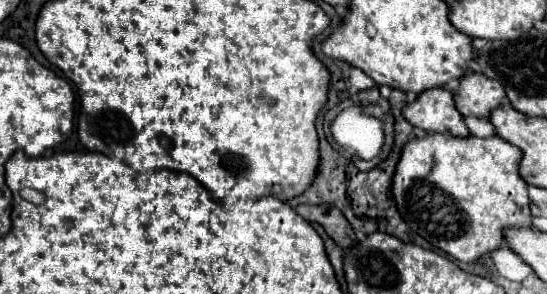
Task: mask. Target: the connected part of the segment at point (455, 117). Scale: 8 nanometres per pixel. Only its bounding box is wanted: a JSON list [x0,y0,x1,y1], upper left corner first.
[403,88,469,136]

